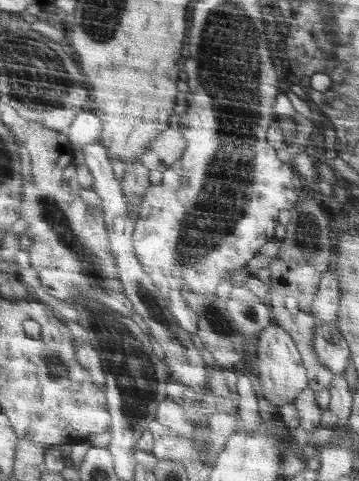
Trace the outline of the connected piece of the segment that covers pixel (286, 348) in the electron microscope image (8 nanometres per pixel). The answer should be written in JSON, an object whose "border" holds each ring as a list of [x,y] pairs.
{"border":[[[276,322],[260,335],[258,363],[254,369],[261,382],[264,397],[277,408],[295,403],[303,390],[310,387],[310,375],[294,337]]]}

